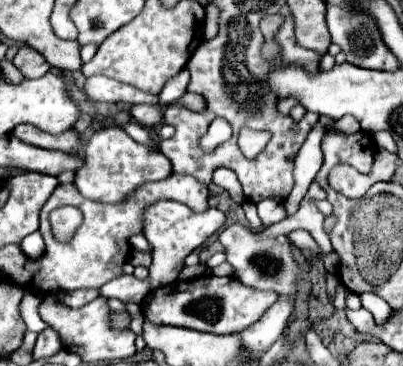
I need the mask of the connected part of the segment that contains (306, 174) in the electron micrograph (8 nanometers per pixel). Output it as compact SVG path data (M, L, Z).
M320 121L314 125L314 129L308 133L306 141L302 143L296 159L294 159L294 189L290 193L290 197L284 201L286 213L294 215L298 211L300 201L304 199L310 183L314 181L314 175L318 173L320 165L322 165L322 151L320 151L320 141L322 135L326 131L326 125Z

